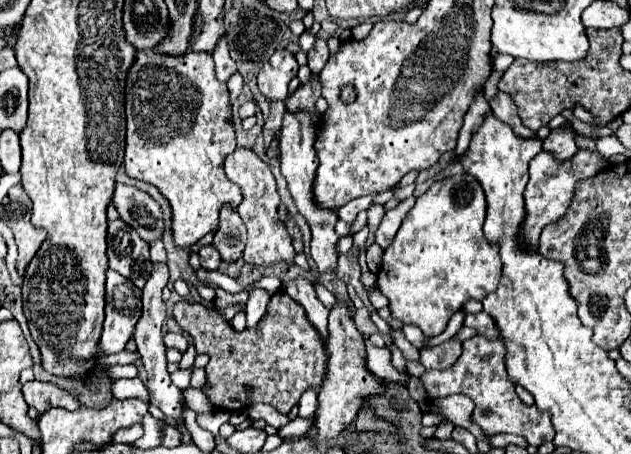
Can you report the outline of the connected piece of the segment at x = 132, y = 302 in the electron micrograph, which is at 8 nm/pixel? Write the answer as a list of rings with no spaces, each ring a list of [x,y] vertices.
[[[106,270],[106,322],[100,348],[106,354],[124,350],[142,312],[142,292],[124,276]]]

